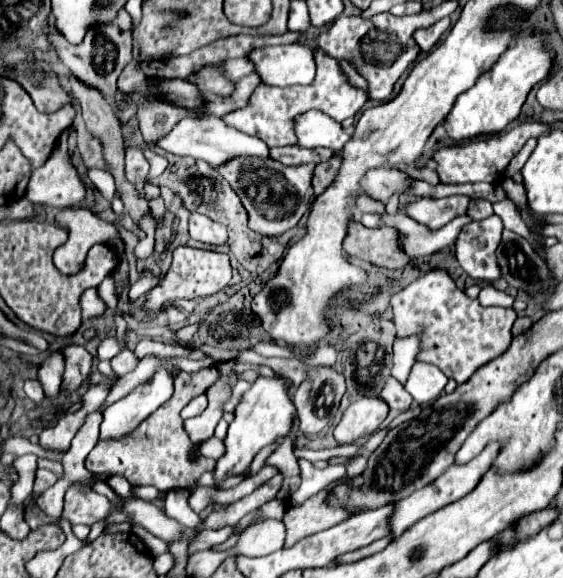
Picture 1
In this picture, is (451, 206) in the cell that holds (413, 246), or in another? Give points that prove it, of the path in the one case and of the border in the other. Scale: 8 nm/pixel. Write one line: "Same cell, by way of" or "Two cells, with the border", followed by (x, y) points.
Two cells, with the border (401, 212), (415, 219), (418, 223), (428, 226), (432, 231), (446, 226), (455, 218), (465, 218)

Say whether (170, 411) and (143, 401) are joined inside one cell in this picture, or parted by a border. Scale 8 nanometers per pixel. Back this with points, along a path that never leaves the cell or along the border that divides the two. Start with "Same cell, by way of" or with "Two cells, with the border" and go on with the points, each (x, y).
Two cells, with the border (100, 439), (104, 441), (122, 440), (124, 437), (132, 434), (159, 406), (162, 406), (171, 399), (174, 392), (174, 375)

